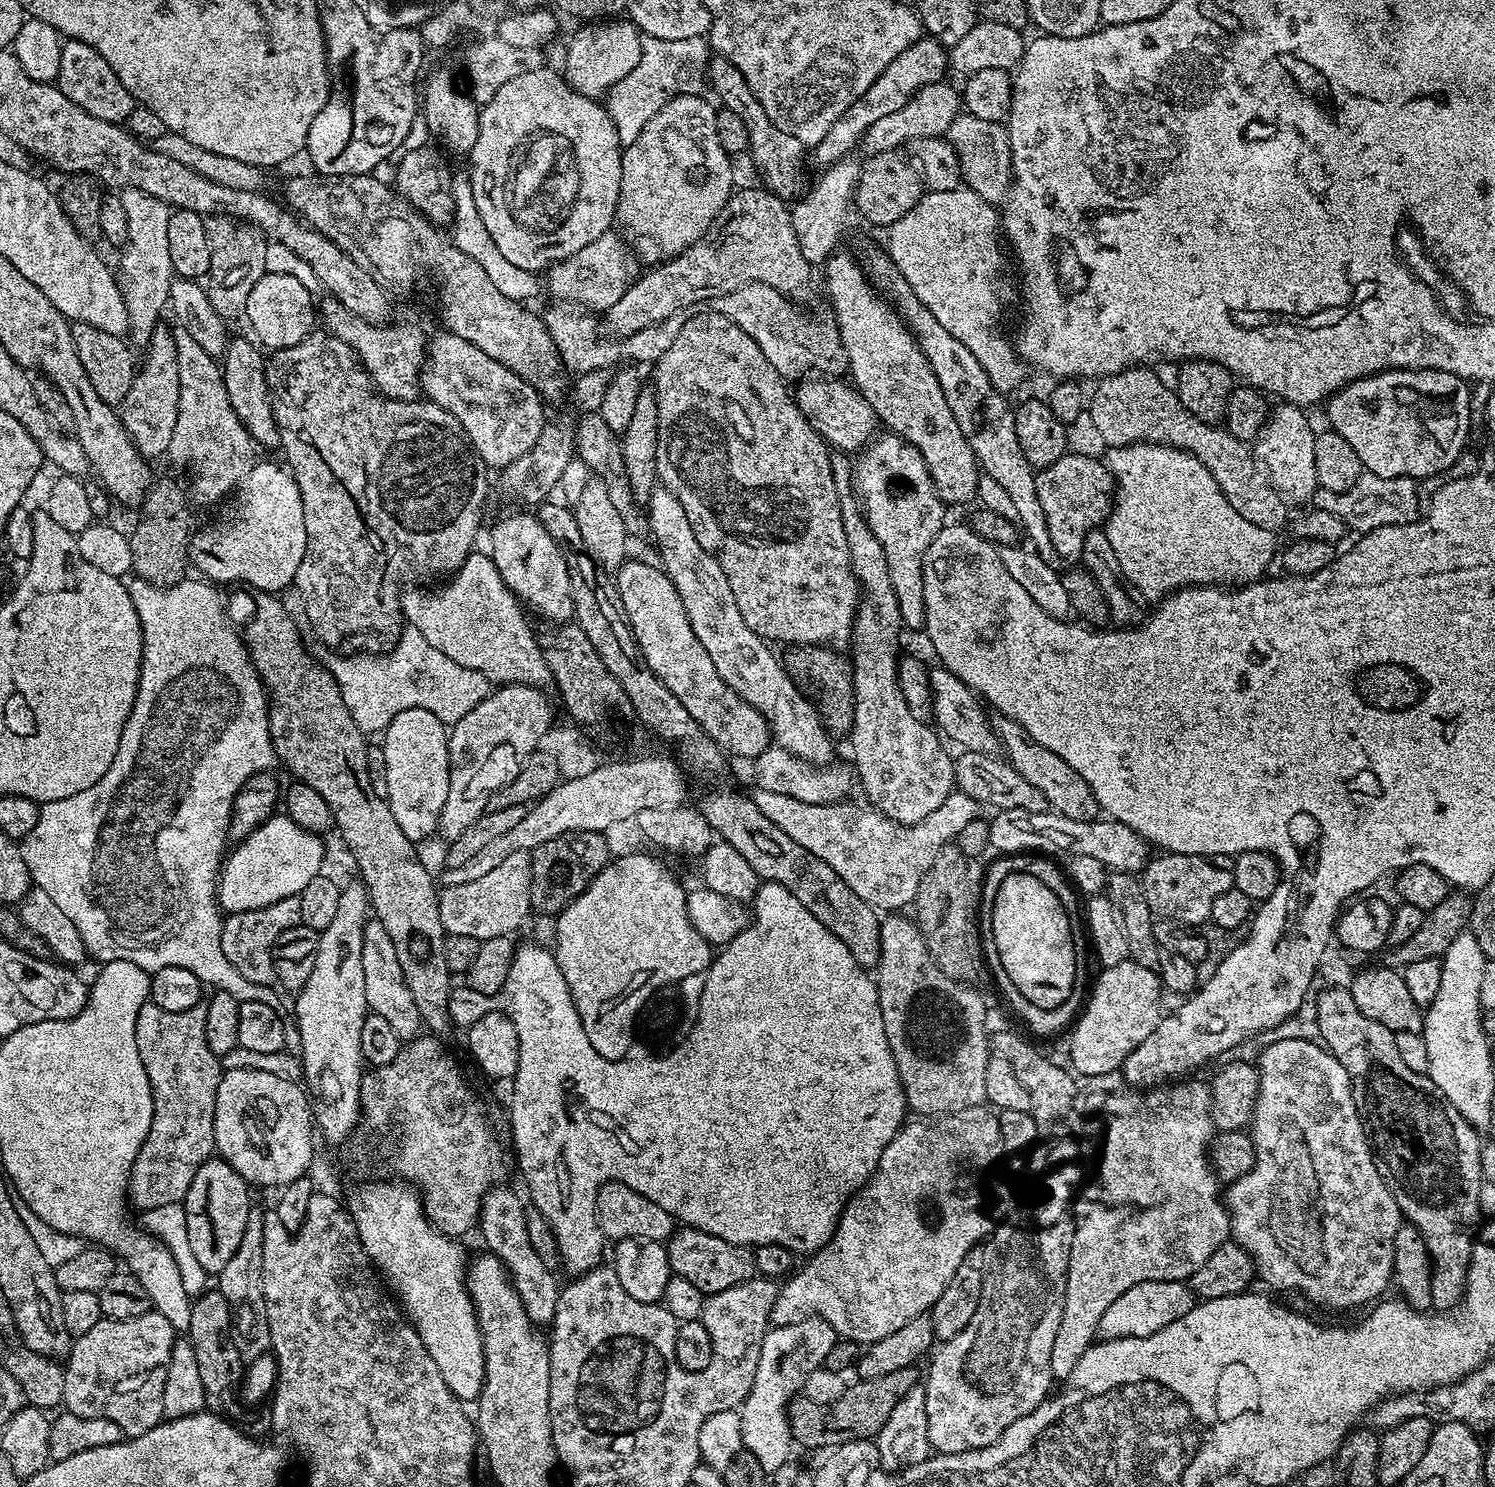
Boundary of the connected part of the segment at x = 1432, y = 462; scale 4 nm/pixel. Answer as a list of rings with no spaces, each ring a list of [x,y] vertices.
[[[1389,368],[1386,372],[1379,372],[1373,376],[1350,382],[1346,387],[1328,397],[1326,409],[1328,408],[1328,420],[1332,423],[1329,424],[1331,431],[1342,434],[1342,438],[1346,438],[1346,442],[1350,442],[1350,446],[1354,446],[1354,454],[1358,454],[1358,458],[1364,463],[1364,471],[1373,472],[1384,478],[1409,476],[1412,480],[1419,482],[1425,480],[1428,476],[1446,470],[1446,466],[1454,463],[1459,458],[1460,453],[1465,451],[1467,444],[1464,443],[1468,440],[1468,427],[1473,427],[1474,424],[1472,411],[1470,410],[1470,398],[1468,397],[1469,391],[1469,381],[1449,372],[1430,370],[1429,368]]]

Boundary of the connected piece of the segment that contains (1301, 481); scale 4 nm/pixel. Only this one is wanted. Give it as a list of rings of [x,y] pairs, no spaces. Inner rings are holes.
[[[1280,402],[1271,409],[1254,444],[1254,455],[1268,480],[1285,501],[1308,504],[1318,487],[1318,470],[1314,470],[1314,442],[1317,429],[1299,404]]]

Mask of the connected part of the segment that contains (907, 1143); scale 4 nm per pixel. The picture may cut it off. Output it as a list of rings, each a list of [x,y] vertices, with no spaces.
[[[988,1106],[967,1108],[961,1112],[949,1112],[947,1116],[937,1116],[927,1122],[916,1118],[913,1124],[912,1121],[905,1123],[904,1127],[896,1133],[895,1138],[882,1150],[882,1158],[878,1162],[876,1171],[872,1173],[872,1179],[848,1199],[848,1205],[840,1215],[840,1221],[837,1222],[831,1239],[823,1248],[807,1257],[805,1261],[807,1271],[795,1271],[787,1279],[786,1283],[788,1284],[784,1285],[783,1283],[779,1287],[774,1298],[771,1323],[775,1327],[781,1328],[787,1324],[805,1320],[807,1316],[817,1316],[819,1320],[826,1321],[836,1331],[837,1337],[853,1340],[858,1346],[867,1346],[886,1338],[886,1334],[894,1334],[894,1330],[902,1330],[902,1326],[906,1326],[906,1322],[925,1315],[931,1309],[933,1302],[942,1294],[942,1290],[946,1290],[950,1278],[954,1278],[954,1274],[959,1268],[965,1267],[967,1260],[964,1259],[971,1254],[972,1247],[976,1243],[977,1247],[981,1241],[991,1236],[992,1229],[996,1227],[1002,1214],[1009,1211],[1008,1184],[1004,1180],[999,1180],[1000,1156],[1004,1155],[1002,1134],[998,1130],[998,1115]]]

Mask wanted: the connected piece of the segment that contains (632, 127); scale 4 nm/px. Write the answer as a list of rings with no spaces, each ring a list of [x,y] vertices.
[[[644,36],[638,64],[621,81],[609,89],[606,95],[608,117],[614,122],[621,145],[627,146],[634,143],[638,134],[642,134],[646,122],[650,122],[650,118],[654,118],[654,114],[658,114],[658,110],[662,110],[662,106],[666,106],[668,100],[672,100],[676,96],[701,95],[705,91],[703,88],[706,88],[706,71],[709,59],[710,44],[703,36],[674,38],[673,40]]]

